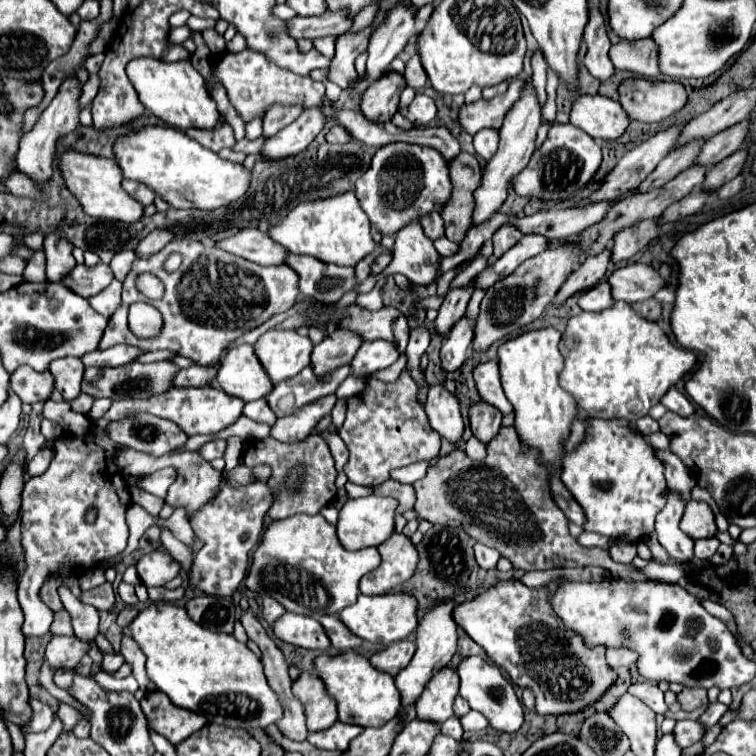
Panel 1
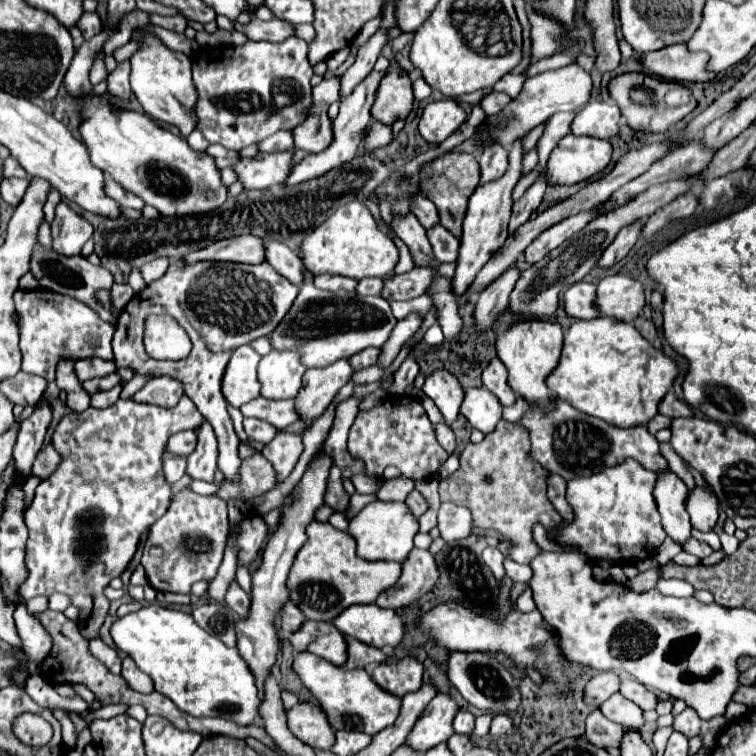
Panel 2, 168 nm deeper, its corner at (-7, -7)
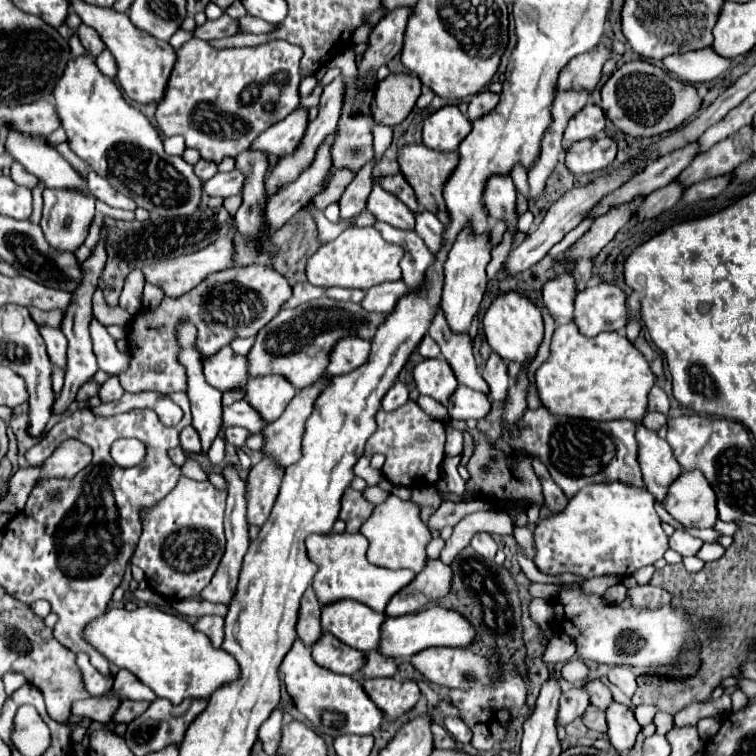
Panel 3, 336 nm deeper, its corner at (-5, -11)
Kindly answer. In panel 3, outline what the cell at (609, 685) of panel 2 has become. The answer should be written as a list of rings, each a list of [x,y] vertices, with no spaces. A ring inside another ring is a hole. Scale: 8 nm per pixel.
[[[574,686],[568,692],[564,692],[560,696],[560,712],[558,712],[558,724],[566,726],[568,722],[572,722],[574,718],[582,716],[584,710],[590,704],[590,696],[584,690],[584,686]]]

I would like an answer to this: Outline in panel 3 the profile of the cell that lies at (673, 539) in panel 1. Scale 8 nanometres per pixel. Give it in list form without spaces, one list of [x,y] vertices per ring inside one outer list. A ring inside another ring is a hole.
[[[638,424],[636,440],[640,444],[640,468],[646,490],[654,496],[658,504],[664,504],[668,488],[676,476],[680,476],[680,464],[672,456],[672,448],[666,440],[660,440],[656,432]]]

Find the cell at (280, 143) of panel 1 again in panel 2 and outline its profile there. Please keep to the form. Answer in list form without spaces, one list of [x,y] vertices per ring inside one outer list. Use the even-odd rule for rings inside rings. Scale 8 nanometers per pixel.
[[[290,152],[256,154],[254,158],[238,160],[234,164],[234,172],[244,190],[264,190],[274,184],[282,184],[282,180],[286,180],[286,172],[290,172],[290,164]]]

